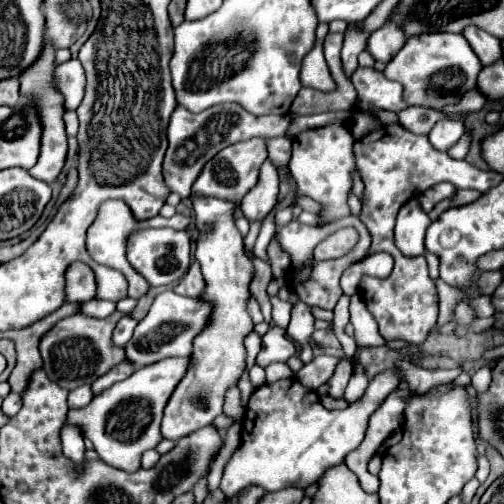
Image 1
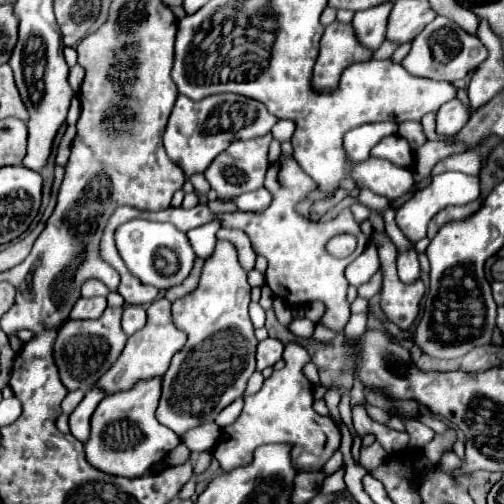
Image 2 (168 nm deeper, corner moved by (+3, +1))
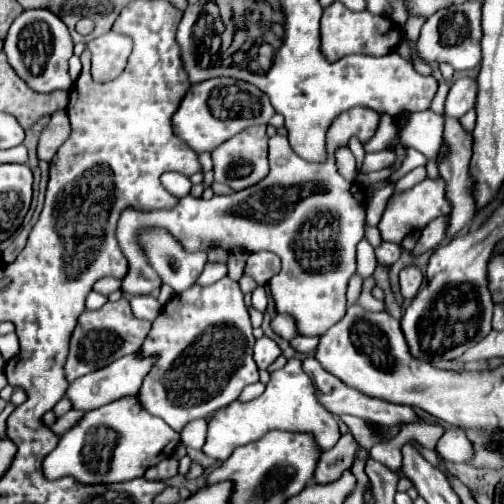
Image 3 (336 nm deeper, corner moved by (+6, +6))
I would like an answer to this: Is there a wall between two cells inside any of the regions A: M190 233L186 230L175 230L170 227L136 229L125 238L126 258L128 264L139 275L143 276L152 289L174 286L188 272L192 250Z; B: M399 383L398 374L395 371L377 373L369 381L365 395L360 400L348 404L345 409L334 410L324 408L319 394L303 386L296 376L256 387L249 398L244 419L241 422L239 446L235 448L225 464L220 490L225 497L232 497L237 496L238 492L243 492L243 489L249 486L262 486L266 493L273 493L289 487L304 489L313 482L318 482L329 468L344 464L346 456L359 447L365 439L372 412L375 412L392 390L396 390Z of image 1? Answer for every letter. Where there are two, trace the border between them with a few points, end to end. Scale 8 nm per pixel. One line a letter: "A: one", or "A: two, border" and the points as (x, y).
A: one
B: one

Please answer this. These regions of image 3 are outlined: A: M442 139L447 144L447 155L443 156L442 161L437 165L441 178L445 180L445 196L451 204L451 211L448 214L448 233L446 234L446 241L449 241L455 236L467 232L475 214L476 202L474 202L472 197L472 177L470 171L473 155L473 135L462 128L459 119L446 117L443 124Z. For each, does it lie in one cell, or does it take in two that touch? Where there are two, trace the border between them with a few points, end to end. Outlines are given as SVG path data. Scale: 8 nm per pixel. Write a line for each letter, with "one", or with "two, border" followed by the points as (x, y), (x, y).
A: one

